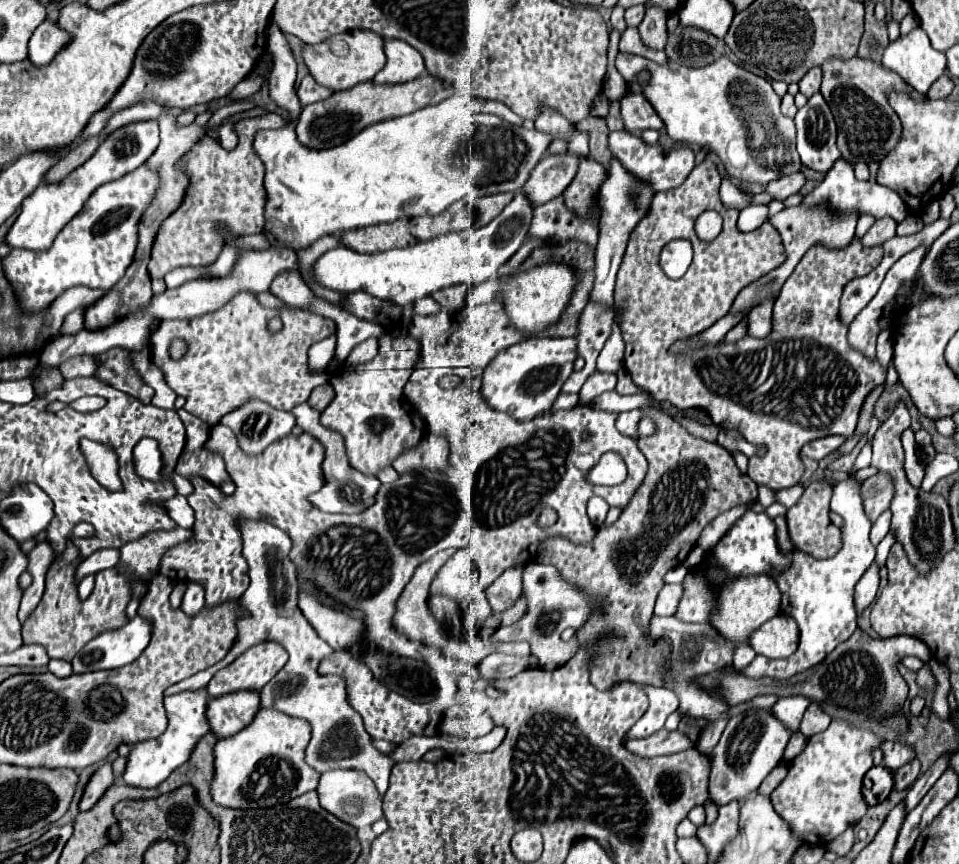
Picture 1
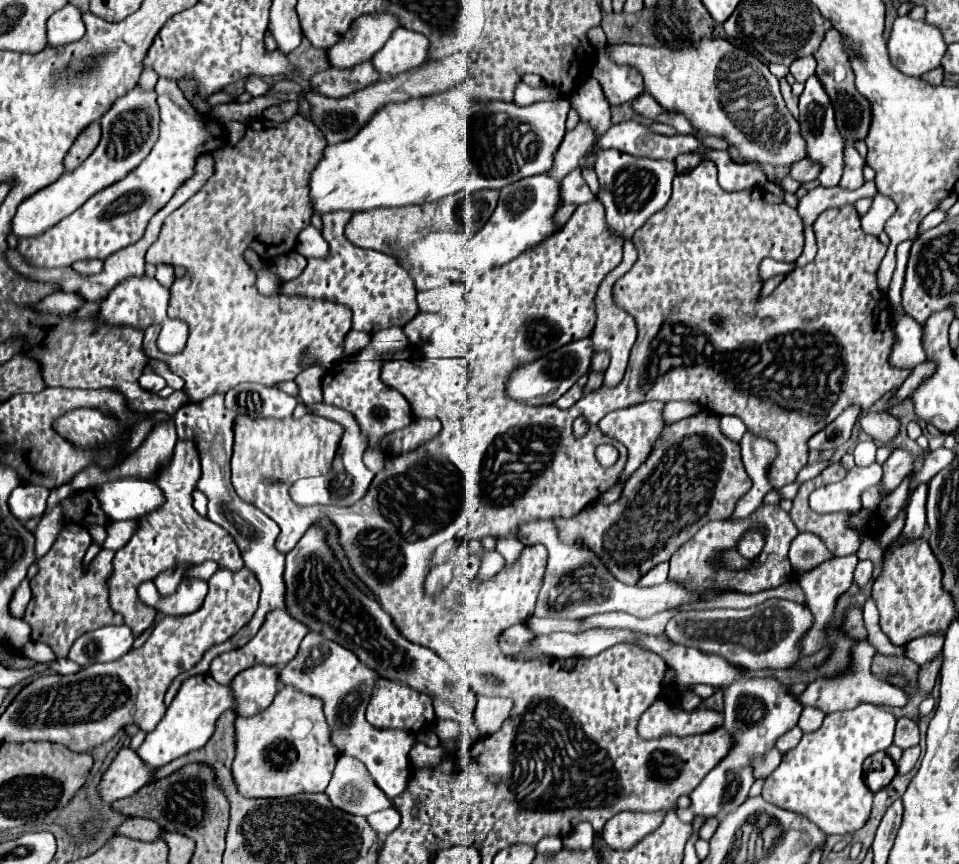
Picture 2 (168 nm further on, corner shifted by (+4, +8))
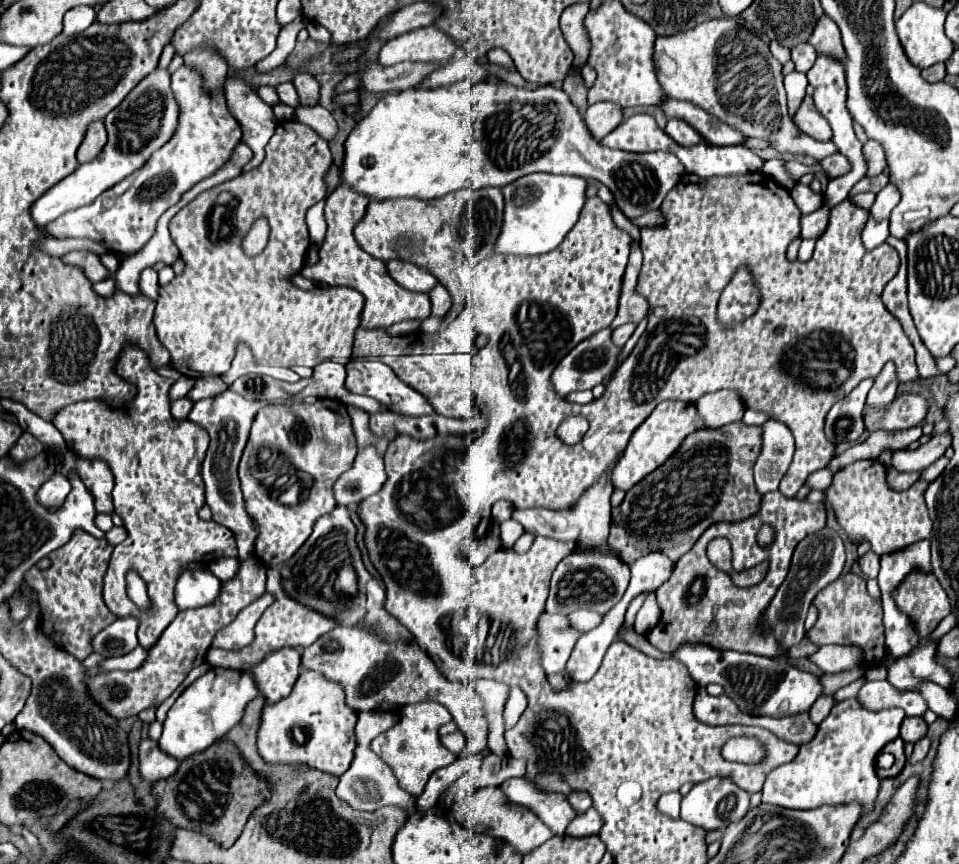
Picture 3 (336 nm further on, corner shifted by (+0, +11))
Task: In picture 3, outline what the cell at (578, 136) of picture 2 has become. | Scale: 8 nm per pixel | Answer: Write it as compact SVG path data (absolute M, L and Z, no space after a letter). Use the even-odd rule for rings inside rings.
M608 101L594 103L584 113L584 123L596 141L614 131L620 121L622 121L622 107Z

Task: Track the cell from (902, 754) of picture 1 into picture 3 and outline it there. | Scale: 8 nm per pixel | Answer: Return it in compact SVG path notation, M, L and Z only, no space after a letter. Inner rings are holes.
M904 717L900 727L900 737L906 743L916 743L926 735L926 731L928 731L928 723L922 717Z

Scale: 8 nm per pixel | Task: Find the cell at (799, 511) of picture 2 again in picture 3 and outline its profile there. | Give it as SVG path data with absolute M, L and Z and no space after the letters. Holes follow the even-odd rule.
M856 461L834 473L830 487L824 489L826 499L822 503L832 505L836 521L842 525L854 545L868 541L872 551L882 555L930 537L932 519L928 517L928 509L924 505L926 487L928 481L918 479L910 489L896 493L886 485L886 469L882 463Z

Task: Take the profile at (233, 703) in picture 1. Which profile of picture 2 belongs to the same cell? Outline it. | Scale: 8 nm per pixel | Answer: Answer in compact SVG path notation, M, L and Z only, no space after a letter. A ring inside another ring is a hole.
M258 664L240 672L240 676L236 676L232 682L236 696L234 710L238 716L252 716L266 710L278 692L278 684L280 676L276 666Z

